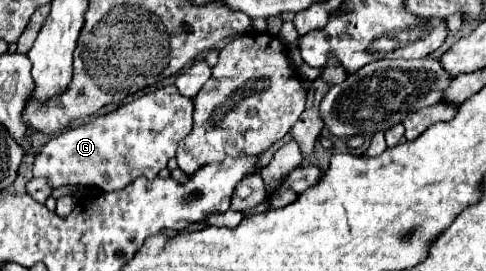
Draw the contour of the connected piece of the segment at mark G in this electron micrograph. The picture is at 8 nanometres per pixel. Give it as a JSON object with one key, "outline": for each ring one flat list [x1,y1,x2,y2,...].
{"outline":[[167,85,153,93,147,93,103,117,95,117,85,125,67,129,47,141,33,159,33,175,47,179,49,187,61,185,93,185,101,191,117,191,123,189,129,181,137,177,155,179,161,169,167,167,167,161,175,157,179,141,189,135,193,127,193,99,183,97,175,85]]}

